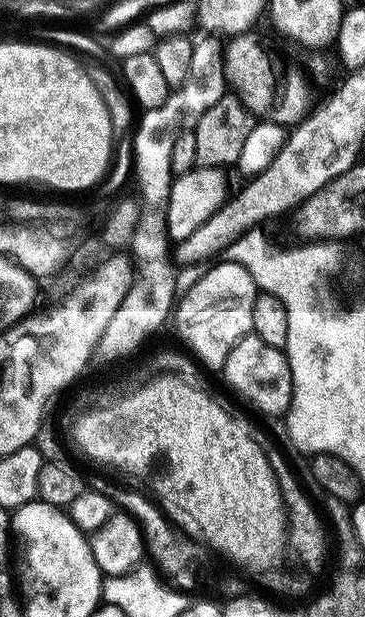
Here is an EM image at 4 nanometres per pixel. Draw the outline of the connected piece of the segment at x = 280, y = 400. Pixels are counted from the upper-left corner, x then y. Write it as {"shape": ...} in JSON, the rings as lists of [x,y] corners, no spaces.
{"shape":[[[245,335],[231,349],[223,368],[225,379],[233,391],[238,391],[253,407],[258,407],[265,415],[284,416],[293,400],[293,382],[289,359],[280,347],[267,345],[258,335]]]}

